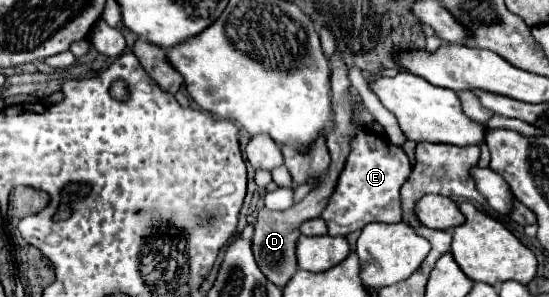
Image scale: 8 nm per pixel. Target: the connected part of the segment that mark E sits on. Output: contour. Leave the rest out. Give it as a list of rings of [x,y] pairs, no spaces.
[[[356,127],[356,135],[350,141],[350,153],[344,169],[340,171],[336,189],[332,191],[322,219],[328,225],[330,235],[350,235],[372,221],[400,223],[402,201],[400,187],[410,177],[412,165],[402,147],[392,145],[384,135],[370,131],[368,127]]]

